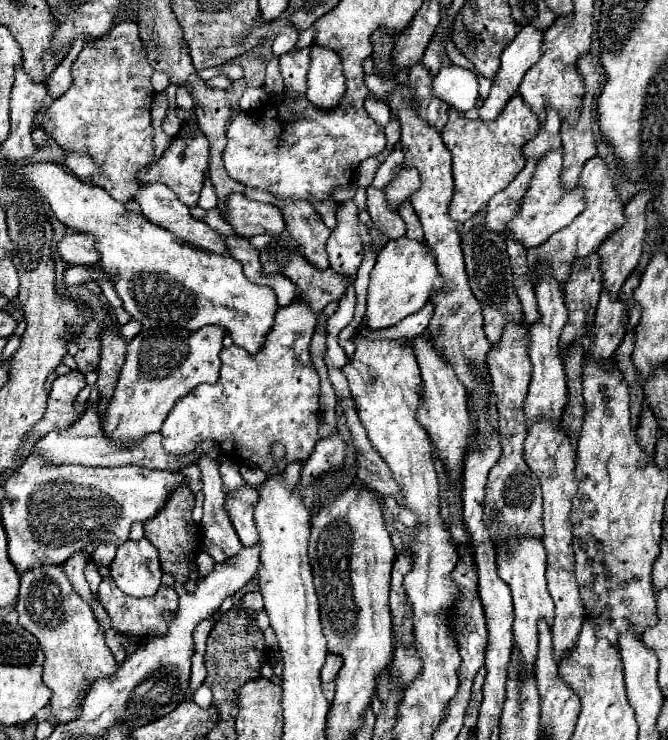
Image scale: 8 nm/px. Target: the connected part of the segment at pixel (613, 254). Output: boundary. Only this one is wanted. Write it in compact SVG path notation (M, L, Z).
M649 192L637 194L627 206L625 206L625 218L627 222L609 238L605 240L605 244L601 244L601 248L597 250L599 258L601 258L601 276L603 276L603 288L609 292L609 296L613 300L617 300L619 290L623 286L623 282L627 280L627 276L635 270L641 250L643 250L643 240L645 240L645 208L647 202L651 200Z

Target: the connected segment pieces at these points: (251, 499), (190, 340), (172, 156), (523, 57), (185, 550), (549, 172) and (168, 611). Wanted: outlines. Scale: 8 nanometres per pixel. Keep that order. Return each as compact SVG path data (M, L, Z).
M245 486L245 488L233 490L225 502L225 508L231 516L231 522L243 546L255 546L259 542L255 520L253 520L253 508L257 504L257 498L259 498L257 490L253 490L251 486Z
M203 326L195 332L185 332L181 328L141 330L127 344L115 394L103 416L103 432L117 444L133 444L151 432L159 432L179 398L203 382L217 382L223 336L225 330L221 326Z
M193 126L191 132L177 134L169 144L169 148L163 152L163 156L149 170L143 168L137 178L139 182L161 182L169 186L185 206L195 208L205 182L207 164L209 164L209 140L205 140L205 136Z
M523 26L515 40L501 54L501 68L493 78L493 86L483 106L479 108L479 118L485 122L495 120L505 104L515 96L525 72L537 64L539 48L543 42L543 32L533 26Z
M181 486L167 500L167 506L163 508L163 512L157 514L153 520L145 522L145 538L159 550L163 572L171 574L181 584L187 582L187 580L199 578L195 558L201 552L201 530L197 528L197 524L191 518L193 504L195 504L193 492L187 486Z
M549 152L545 158L539 160L537 170L533 174L533 180L521 200L519 212L515 214L515 218L505 226L505 230L501 232L505 238L517 240L521 242L525 248L535 248L539 244L543 244L551 234L559 232L561 228L565 228L569 222L573 222L575 216L579 216L579 212L585 208L583 204L583 192L581 188L575 188L573 192L563 192L561 182L559 182L559 174L561 174L561 152Z
M103 578L103 582L99 584L99 590L97 590L97 596L111 616L113 630L119 634L161 636L161 632L165 632L165 628L169 626L169 620L173 620L173 612L177 610L177 592L173 588L167 588L167 586L161 586L157 590L157 594L151 598L133 598L133 596L123 594L113 584L111 578Z

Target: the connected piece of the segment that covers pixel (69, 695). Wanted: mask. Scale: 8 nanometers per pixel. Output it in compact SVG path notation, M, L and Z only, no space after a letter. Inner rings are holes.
M37 568L29 574L31 576L21 576L21 590L17 600L19 624L27 628L43 646L43 680L53 690L53 716L59 722L71 722L81 714L83 696L91 684L103 676L113 676L119 664L107 648L103 630L99 628L89 604L73 592L73 586L69 584L63 568Z

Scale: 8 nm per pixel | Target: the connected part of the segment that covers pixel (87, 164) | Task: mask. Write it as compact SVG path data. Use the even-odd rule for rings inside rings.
M65 152L65 162L63 162L63 168L71 174L75 174L77 178L83 178L85 182L91 180L91 174L95 172L101 172L93 160L89 160L89 156L81 156L81 154L75 154L75 152Z

